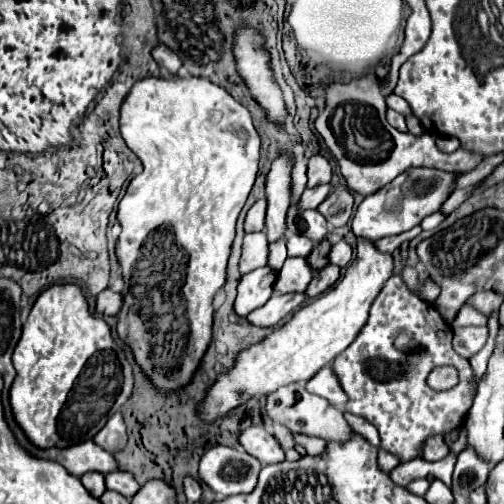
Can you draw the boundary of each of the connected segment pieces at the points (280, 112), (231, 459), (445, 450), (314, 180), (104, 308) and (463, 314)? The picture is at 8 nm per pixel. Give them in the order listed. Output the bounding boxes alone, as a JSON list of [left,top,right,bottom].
[[235,30,285,122],[199,446,261,498],[425,438,451,460],[307,154,331,188],[97,290,121,316],[451,304,487,358]]

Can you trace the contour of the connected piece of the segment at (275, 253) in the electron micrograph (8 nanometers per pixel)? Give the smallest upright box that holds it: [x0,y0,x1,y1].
[267,238,287,272]

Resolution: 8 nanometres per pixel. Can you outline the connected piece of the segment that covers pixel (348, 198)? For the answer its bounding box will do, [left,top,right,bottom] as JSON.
[317,188,353,226]

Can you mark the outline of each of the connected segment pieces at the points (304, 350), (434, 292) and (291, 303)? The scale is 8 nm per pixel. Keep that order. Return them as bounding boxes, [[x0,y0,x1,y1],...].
[[201,236,393,420],[419,278,440,303],[247,294,305,328]]

